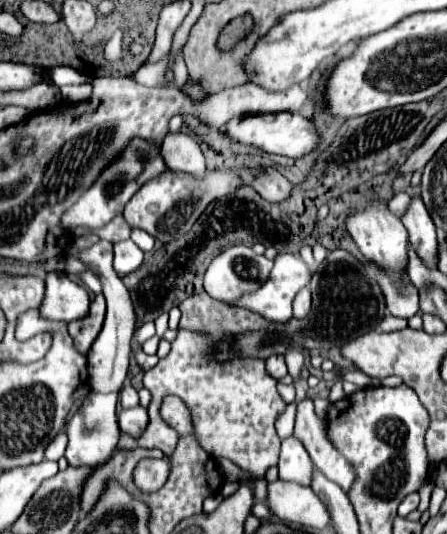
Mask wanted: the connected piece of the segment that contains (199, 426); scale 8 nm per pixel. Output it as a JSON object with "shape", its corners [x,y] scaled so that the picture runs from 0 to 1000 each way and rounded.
{"shape":[[[400,618],[396,633],[383,640],[383,659],[320,704],[324,727],[342,738],[324,813],[311,824],[271,813],[262,843],[329,835],[356,839],[369,854],[383,854],[391,843],[391,805],[360,783],[356,764],[360,749],[387,738],[418,757],[436,820],[463,850],[477,858],[508,858],[570,891],[593,891],[593,880],[620,869],[629,824],[615,809],[615,787],[638,772],[642,757],[615,727],[620,715],[593,697],[588,674],[517,674],[485,682],[463,663],[468,648],[472,637],[463,629]]]}

